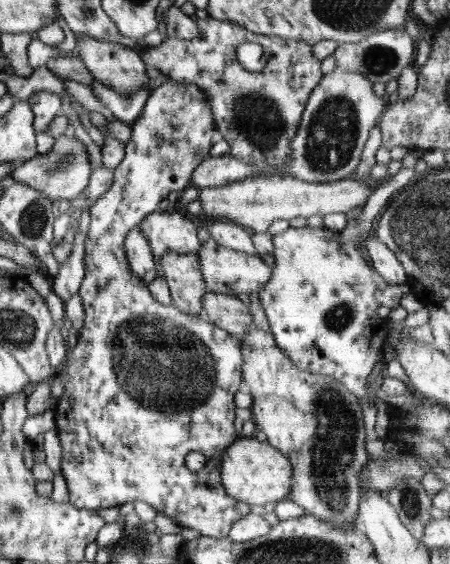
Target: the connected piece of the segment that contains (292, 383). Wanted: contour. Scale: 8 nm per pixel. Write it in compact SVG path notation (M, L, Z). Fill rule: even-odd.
M253 325L243 337L243 340L249 347L249 358L245 361L245 365L243 365L241 369L241 379L248 387L247 393L253 397L253 403L250 407L250 410L253 413L252 419L255 422L256 428L263 434L263 437L265 438L264 441L273 446L273 448L284 453L284 456L289 459L289 463L292 465L292 484L289 499L295 502L295 504L301 506L301 508L305 510L306 515L315 516L319 521L331 524L333 527L349 526L349 524L353 524L353 522L355 522L355 516L357 516L358 513L358 504L360 503L360 471L368 463L368 453L365 448L365 443L368 440L368 437L363 422L364 413L359 399L351 394L345 386L339 384L339 382L330 376L311 374L305 370L297 368L297 366L285 356L283 351L279 349L271 332L264 332Z

